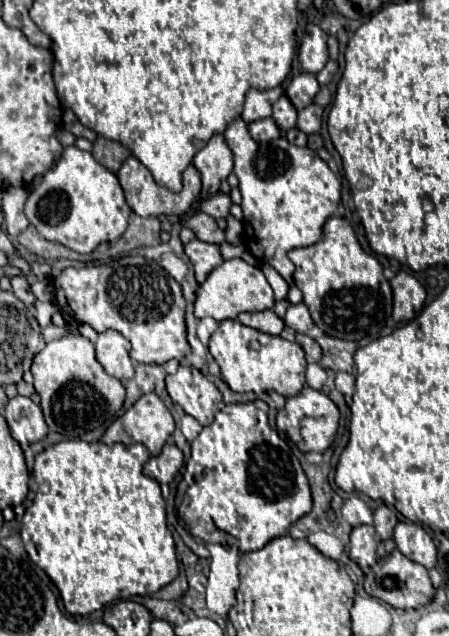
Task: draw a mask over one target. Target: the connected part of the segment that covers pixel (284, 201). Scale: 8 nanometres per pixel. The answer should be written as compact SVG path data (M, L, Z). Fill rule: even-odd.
M243 118L233 120L223 136L233 152L233 172L239 178L243 196L243 244L259 262L273 266L289 282L287 304L301 304L301 292L293 284L295 266L287 252L311 246L321 238L325 220L335 212L341 200L341 182L311 148L289 144L285 136L269 144L257 144L249 136Z

